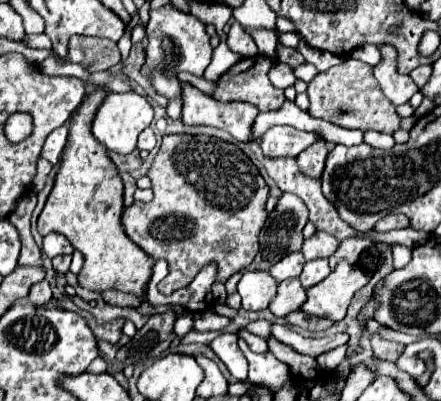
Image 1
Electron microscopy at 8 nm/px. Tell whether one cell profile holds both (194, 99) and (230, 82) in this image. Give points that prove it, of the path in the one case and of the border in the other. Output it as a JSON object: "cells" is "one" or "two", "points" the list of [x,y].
{"cells":"two","points":[[209,96],[214,98],[214,100],[220,102],[245,102],[249,105],[255,106],[259,110],[259,112]]}

